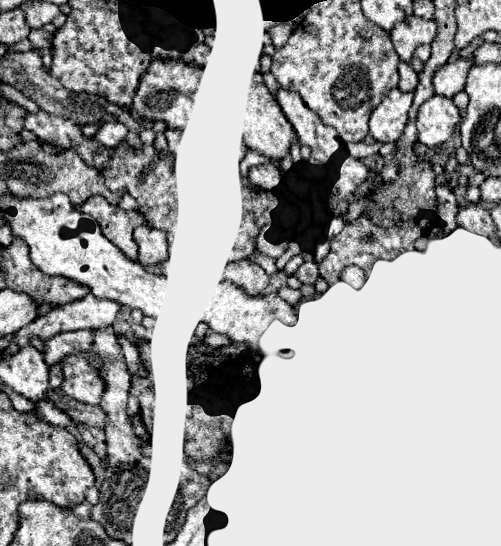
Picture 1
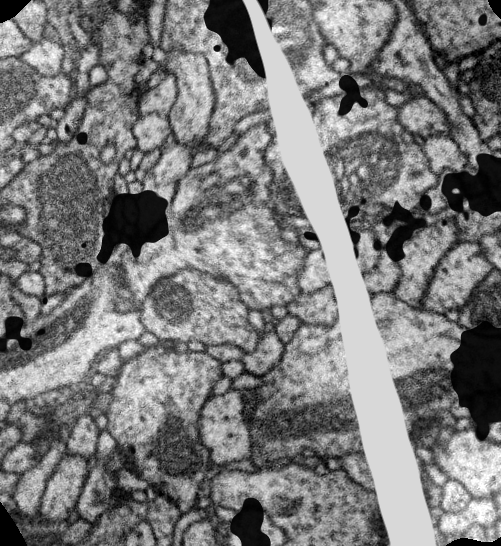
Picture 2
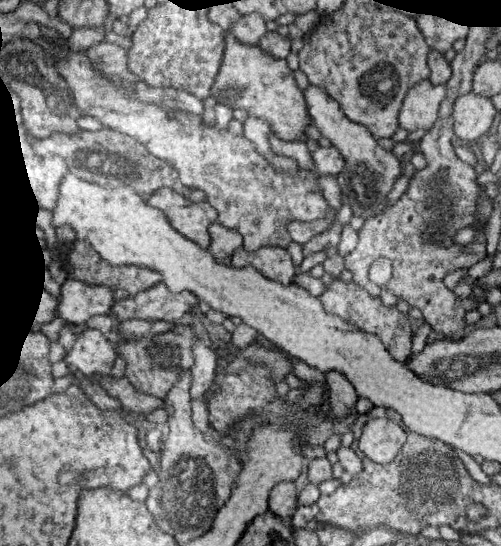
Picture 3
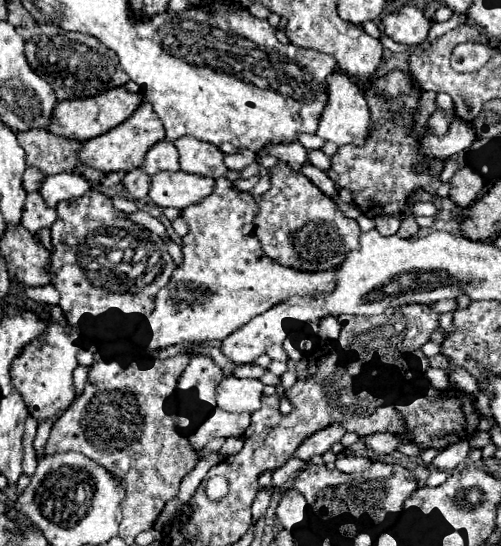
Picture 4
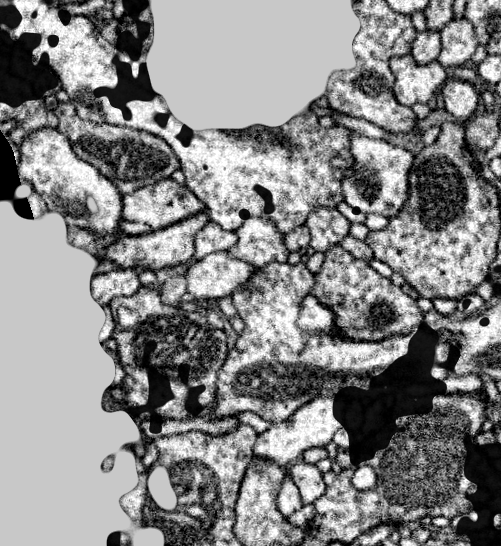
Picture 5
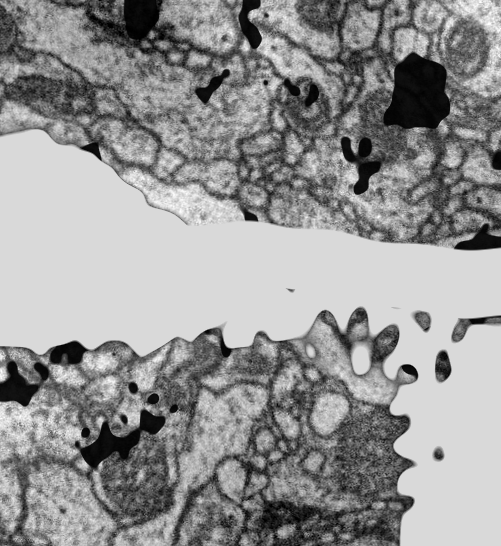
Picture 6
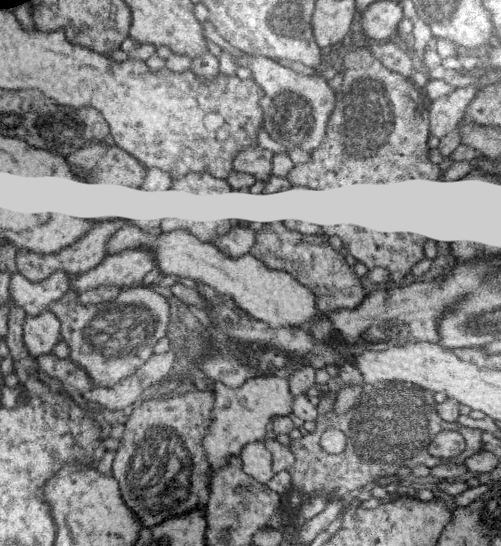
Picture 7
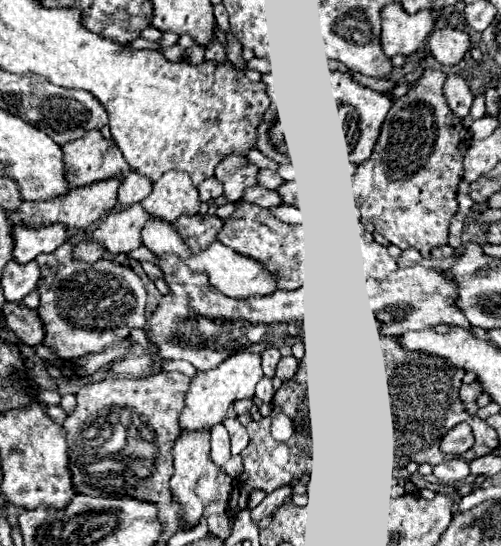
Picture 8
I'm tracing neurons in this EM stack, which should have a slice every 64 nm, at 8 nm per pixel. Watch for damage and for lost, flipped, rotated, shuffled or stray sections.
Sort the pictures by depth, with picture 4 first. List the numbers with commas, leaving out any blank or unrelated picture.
4, 2, 5, 8, 7, 6, 3, 1

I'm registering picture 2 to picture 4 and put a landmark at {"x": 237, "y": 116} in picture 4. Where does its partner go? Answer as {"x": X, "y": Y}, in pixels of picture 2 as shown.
{"x": 311, "y": 361}

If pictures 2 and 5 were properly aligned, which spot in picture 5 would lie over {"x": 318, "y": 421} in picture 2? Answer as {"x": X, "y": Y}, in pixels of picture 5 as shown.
{"x": 306, "y": 145}

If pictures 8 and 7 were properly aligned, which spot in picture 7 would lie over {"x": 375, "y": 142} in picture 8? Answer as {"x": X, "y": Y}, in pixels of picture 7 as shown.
{"x": 330, "y": 127}

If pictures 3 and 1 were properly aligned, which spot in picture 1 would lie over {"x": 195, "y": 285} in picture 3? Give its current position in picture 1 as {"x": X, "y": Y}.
{"x": 126, "y": 293}

